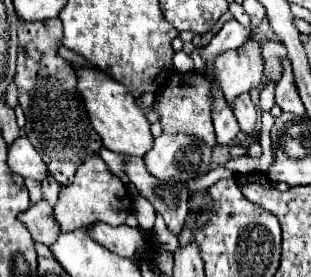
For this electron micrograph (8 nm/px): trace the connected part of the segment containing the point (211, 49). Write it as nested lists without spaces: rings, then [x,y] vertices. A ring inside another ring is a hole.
[[[236,19],[226,21],[222,25],[222,29],[214,35],[214,39],[202,49],[202,57],[206,61],[206,77],[210,79],[210,59],[214,59],[214,55],[222,53],[222,51],[230,51],[230,49],[238,49],[242,47],[242,43],[246,43],[248,39],[252,39],[252,27],[244,27],[240,25]]]

